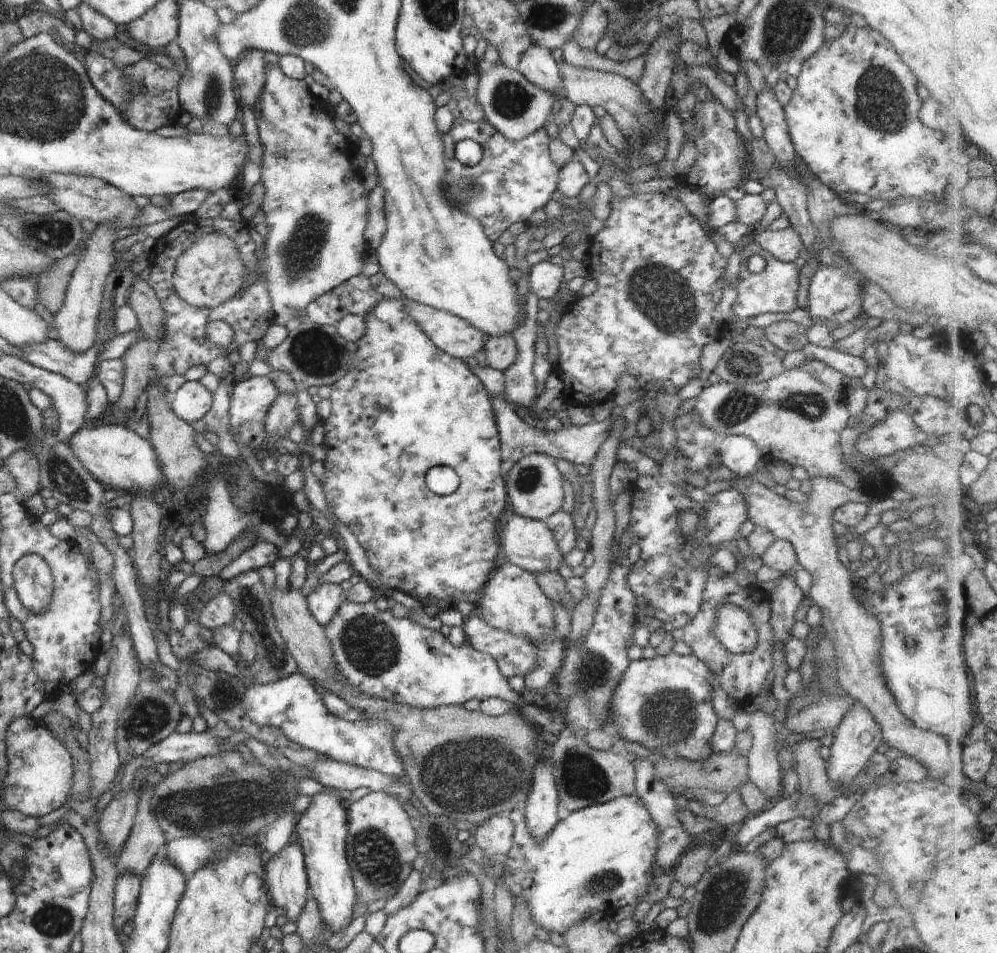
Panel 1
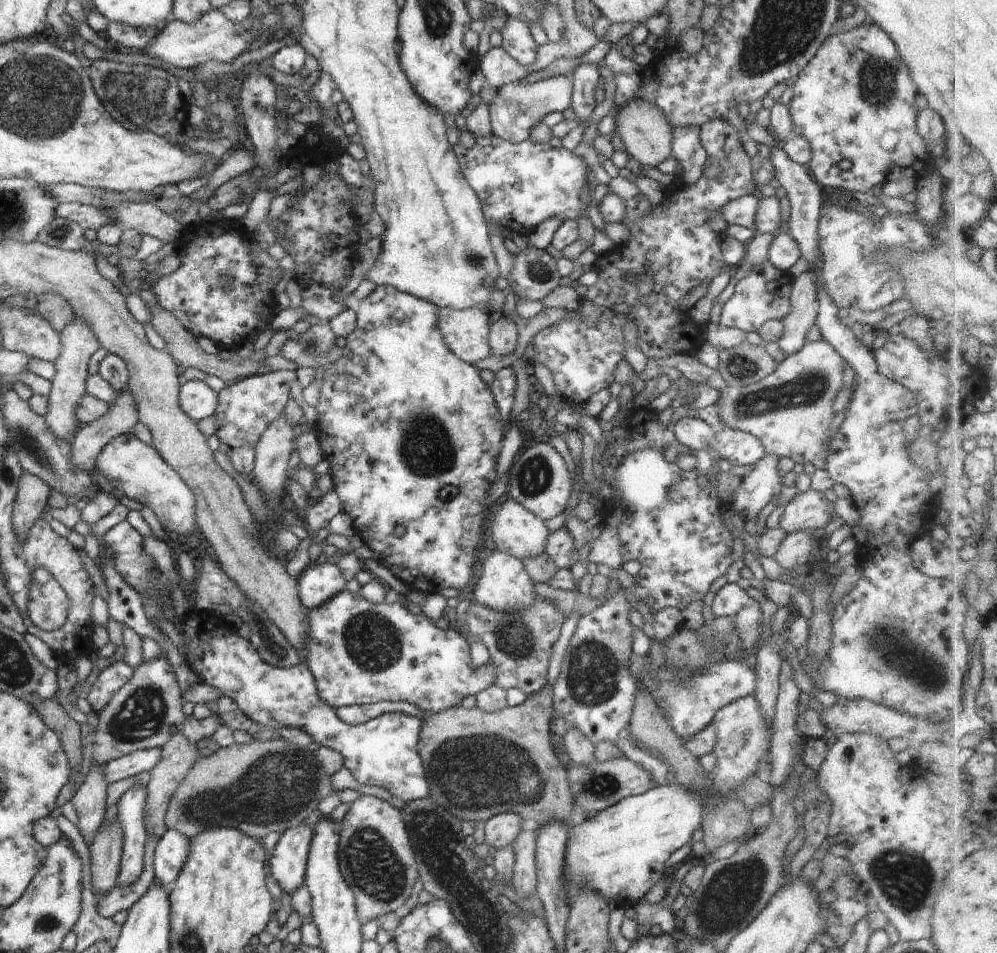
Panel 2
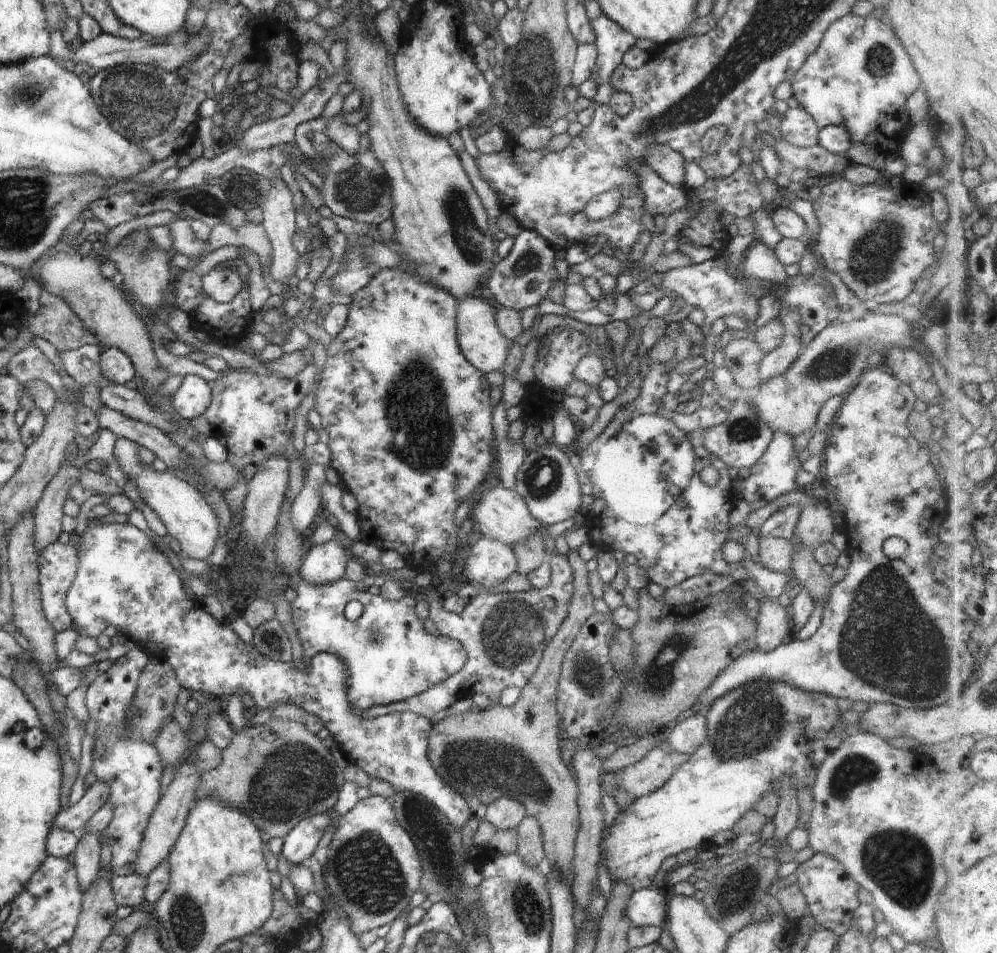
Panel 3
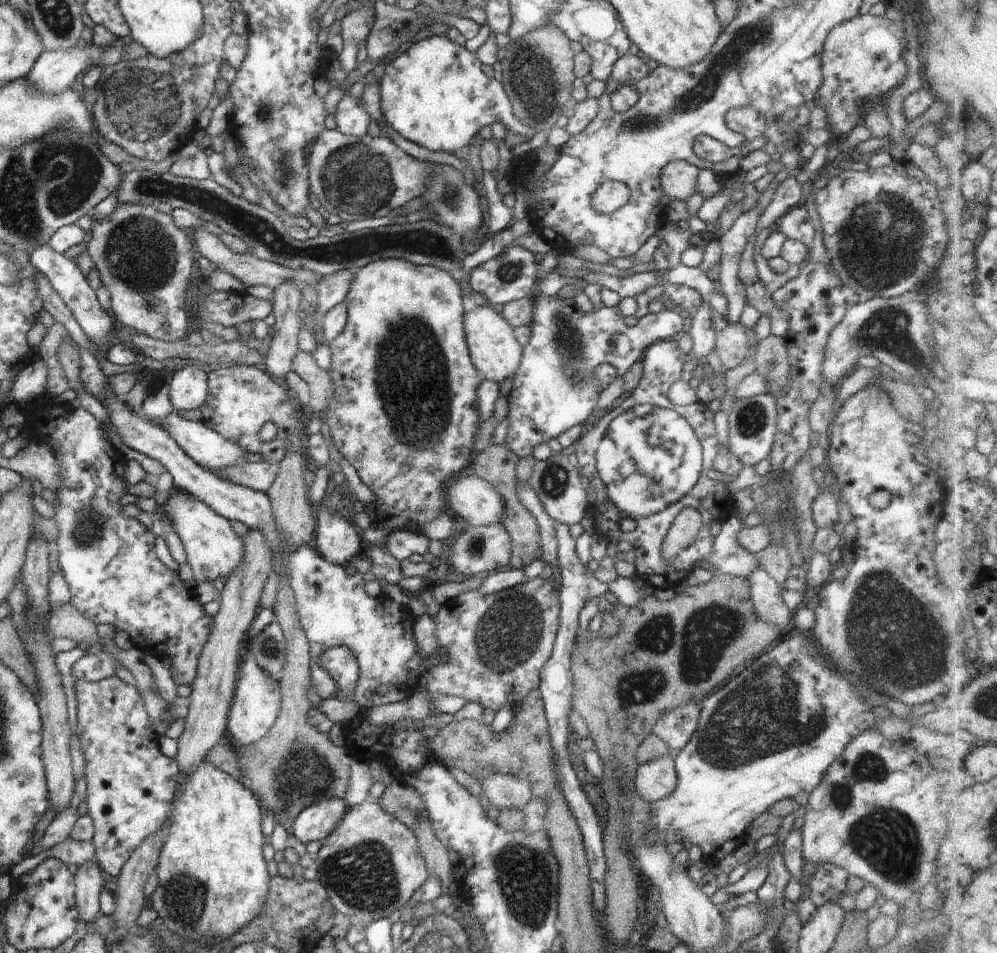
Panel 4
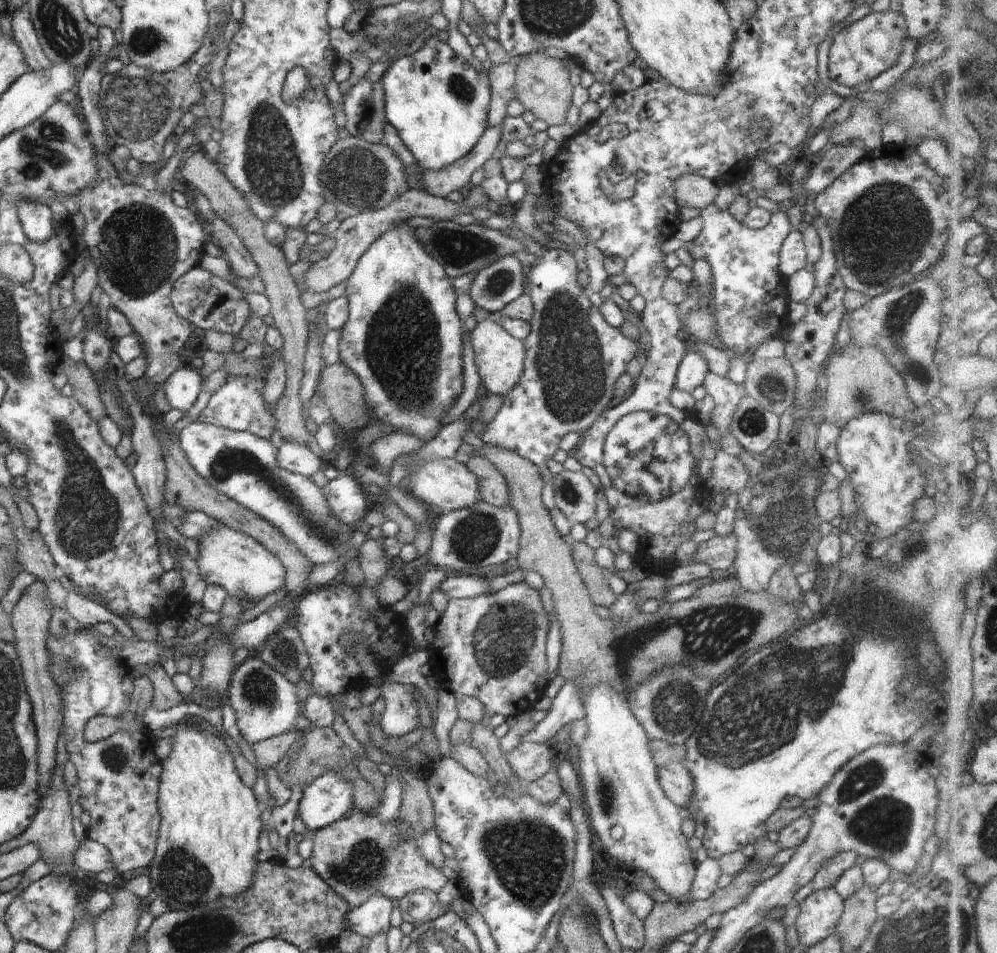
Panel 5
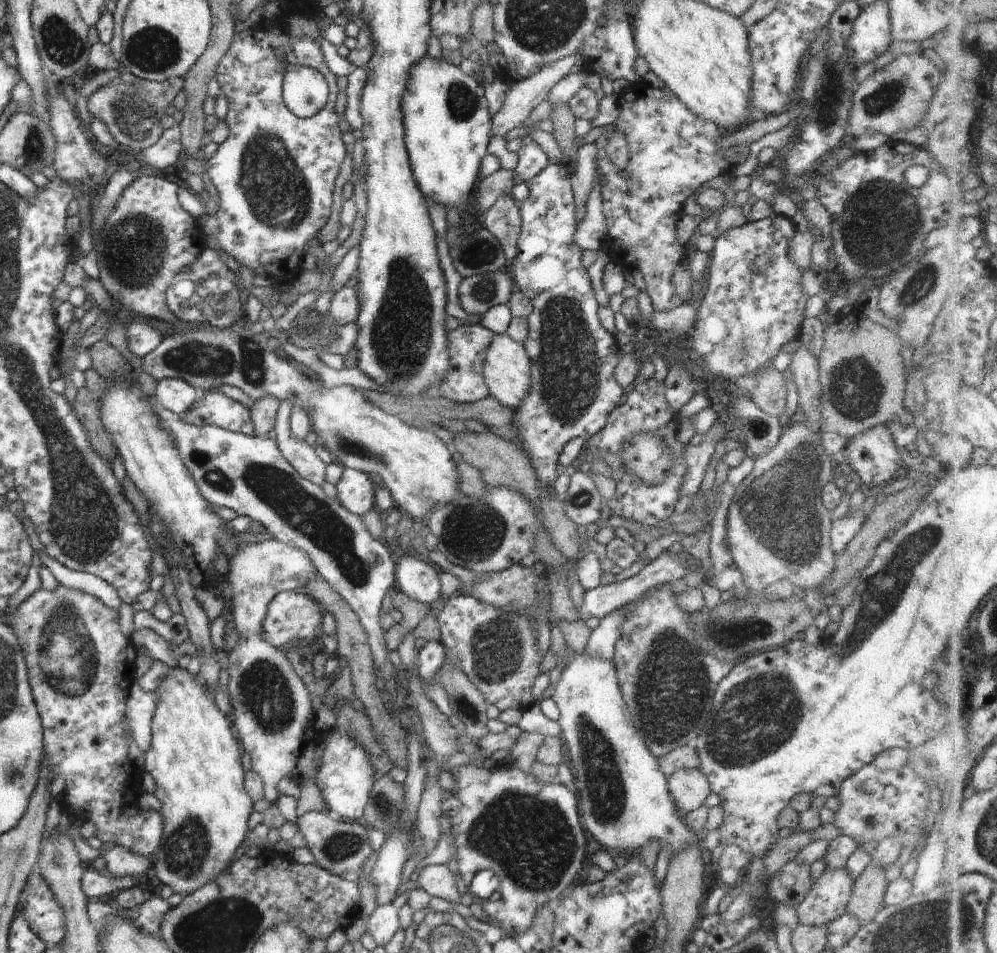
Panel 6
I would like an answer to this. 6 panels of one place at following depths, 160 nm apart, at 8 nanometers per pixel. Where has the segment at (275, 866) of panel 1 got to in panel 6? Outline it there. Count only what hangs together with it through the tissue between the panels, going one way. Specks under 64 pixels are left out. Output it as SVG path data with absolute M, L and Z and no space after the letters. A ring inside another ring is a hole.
M336 731L328 736L315 783L332 815L346 821L361 822L372 785L376 780L374 773L371 760L363 747L346 733Z

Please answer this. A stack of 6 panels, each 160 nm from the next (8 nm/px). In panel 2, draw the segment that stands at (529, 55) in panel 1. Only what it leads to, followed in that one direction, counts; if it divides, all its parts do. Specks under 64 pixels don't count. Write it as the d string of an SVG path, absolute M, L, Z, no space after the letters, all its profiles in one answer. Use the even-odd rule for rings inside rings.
M510 17L502 34L501 47L513 58L518 64L525 66L532 64L536 60L538 45L530 35L530 29L524 21Z

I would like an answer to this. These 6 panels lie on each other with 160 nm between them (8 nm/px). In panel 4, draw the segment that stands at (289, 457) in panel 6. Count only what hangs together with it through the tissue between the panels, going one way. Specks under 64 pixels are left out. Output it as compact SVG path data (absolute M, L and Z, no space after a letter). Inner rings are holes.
M248 462L243 465L229 466L223 473L218 473L217 477L232 484L265 493L274 482L278 471L279 463Z

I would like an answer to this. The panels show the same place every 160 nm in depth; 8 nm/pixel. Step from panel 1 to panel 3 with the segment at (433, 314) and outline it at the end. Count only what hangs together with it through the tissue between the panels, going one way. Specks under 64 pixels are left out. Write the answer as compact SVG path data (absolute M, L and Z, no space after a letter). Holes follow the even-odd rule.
M480 295L468 296L468 298L458 302L456 307L456 328L458 346L468 359L468 362L476 367L480 372L500 371L507 361L509 355L509 340L499 331L495 321L495 309L484 302Z

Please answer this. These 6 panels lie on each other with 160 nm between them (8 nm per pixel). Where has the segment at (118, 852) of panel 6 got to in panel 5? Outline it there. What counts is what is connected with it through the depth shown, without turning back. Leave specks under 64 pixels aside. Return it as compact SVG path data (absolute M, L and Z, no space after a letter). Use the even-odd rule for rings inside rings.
M87 836L79 842L79 849L73 856L73 864L75 868L82 868L84 872L93 876L102 870L115 869L106 847Z

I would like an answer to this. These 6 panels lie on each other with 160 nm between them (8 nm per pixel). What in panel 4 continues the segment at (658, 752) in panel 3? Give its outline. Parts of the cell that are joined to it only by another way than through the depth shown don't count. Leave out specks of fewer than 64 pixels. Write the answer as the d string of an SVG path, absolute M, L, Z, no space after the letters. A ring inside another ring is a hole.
M670 752L639 765L635 774L635 790L646 801L653 803L672 794L677 783L675 756Z

